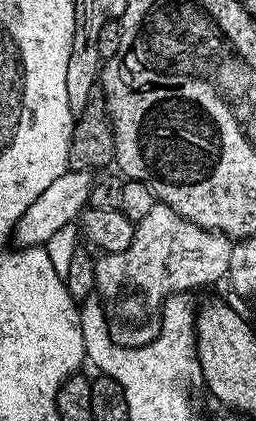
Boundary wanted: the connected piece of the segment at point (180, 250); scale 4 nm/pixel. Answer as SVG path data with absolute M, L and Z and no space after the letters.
M154 201L151 212L147 212L147 216L143 216L143 220L136 223L133 232L133 242L123 252L118 254L105 254L100 261L97 262L97 284L96 293L99 295L100 301L105 307L105 320L109 327L109 335L113 337L113 341L118 346L146 346L149 342L153 342L157 338L157 333L161 330L161 304L166 298L170 298L172 294L183 294L186 292L194 292L200 286L209 286L212 282L217 282L226 277L231 264L231 248L233 242L226 234L218 234L216 230L205 230L202 226L197 226L193 222L188 222L183 216L179 216L179 212L172 210L166 202Z

